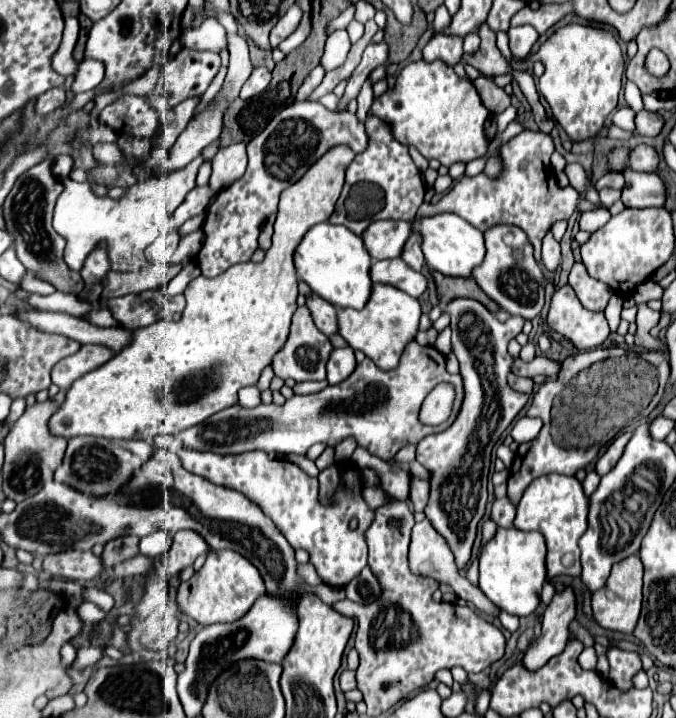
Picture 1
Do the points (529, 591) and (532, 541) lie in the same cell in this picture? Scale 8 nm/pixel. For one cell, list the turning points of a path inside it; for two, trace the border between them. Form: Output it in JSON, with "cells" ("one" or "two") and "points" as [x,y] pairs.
{"cells":"one","points":[[518,566]]}

